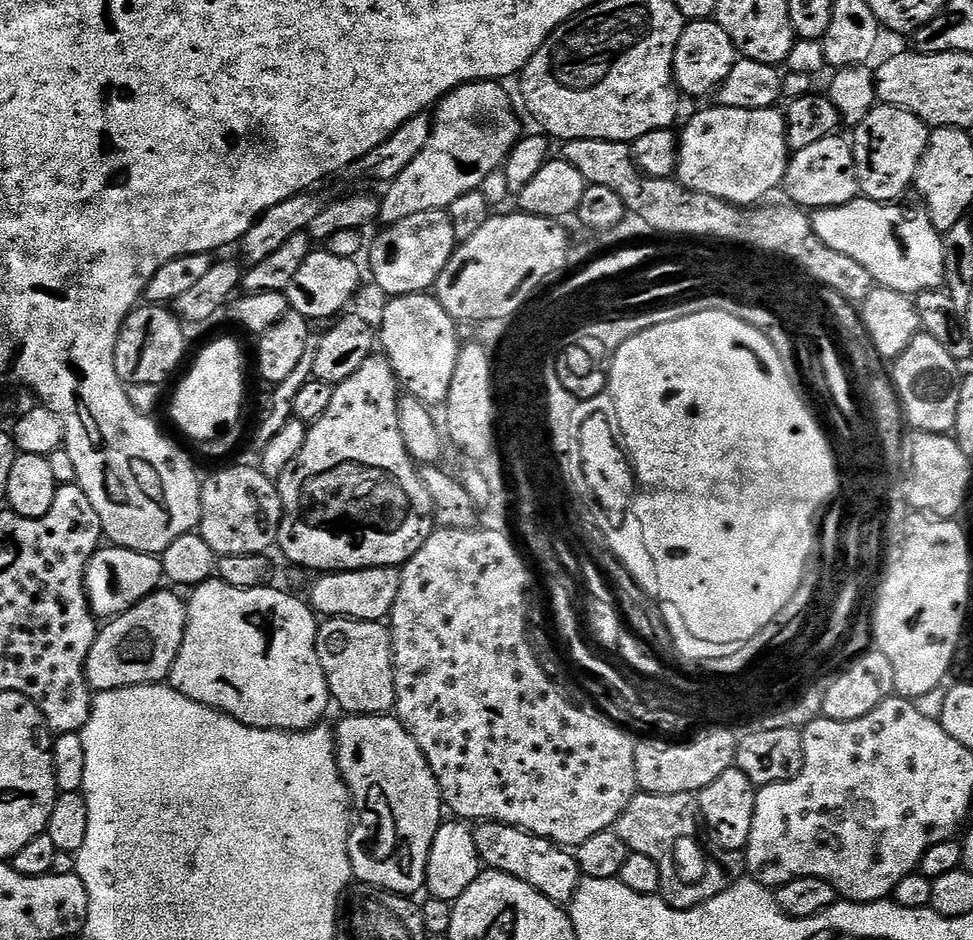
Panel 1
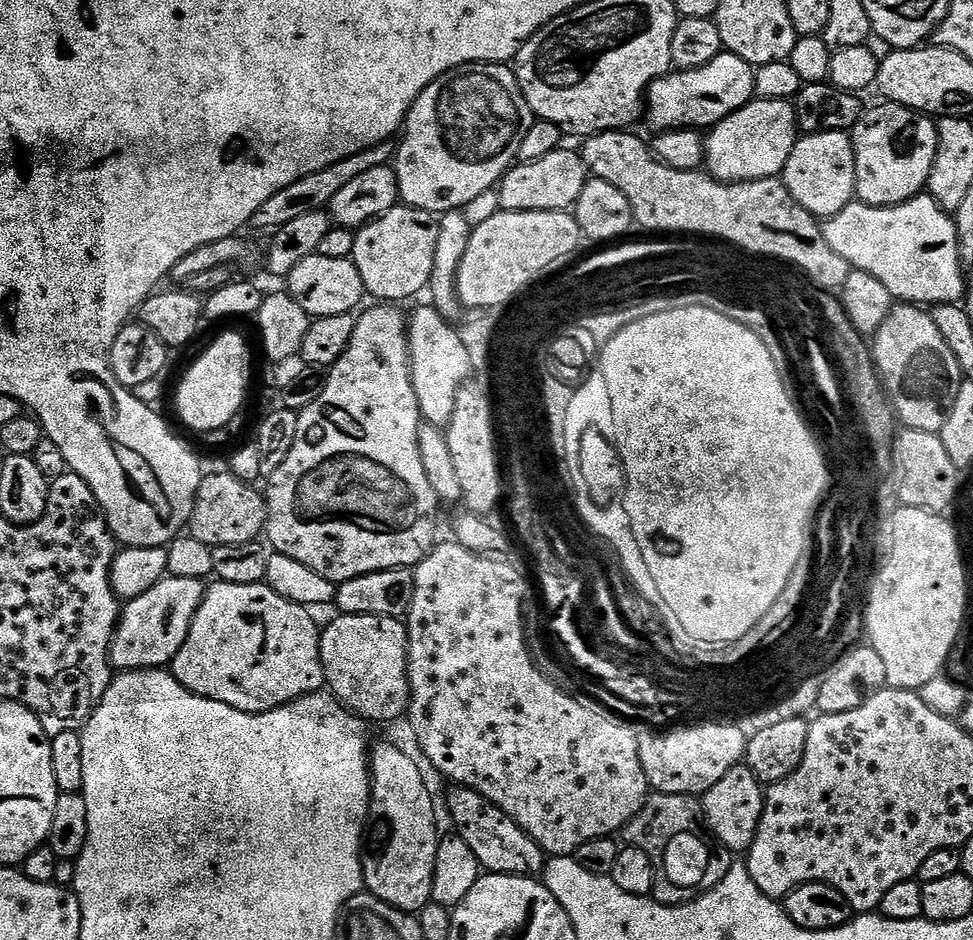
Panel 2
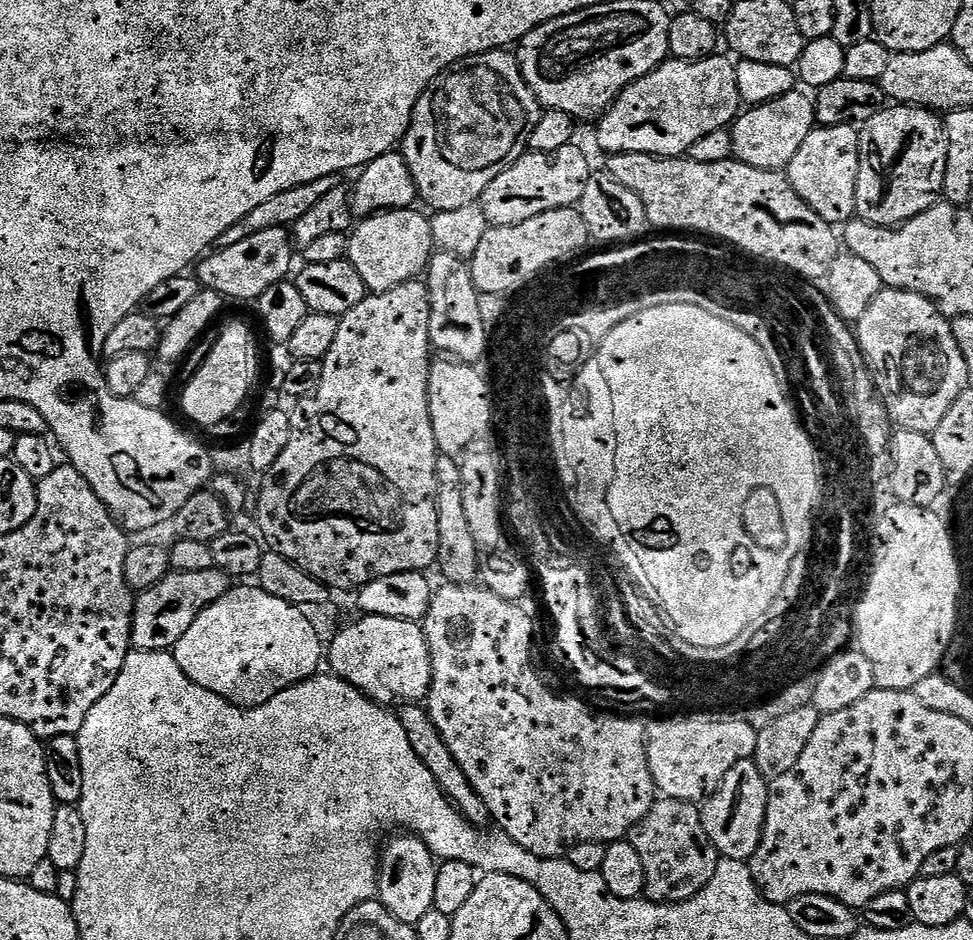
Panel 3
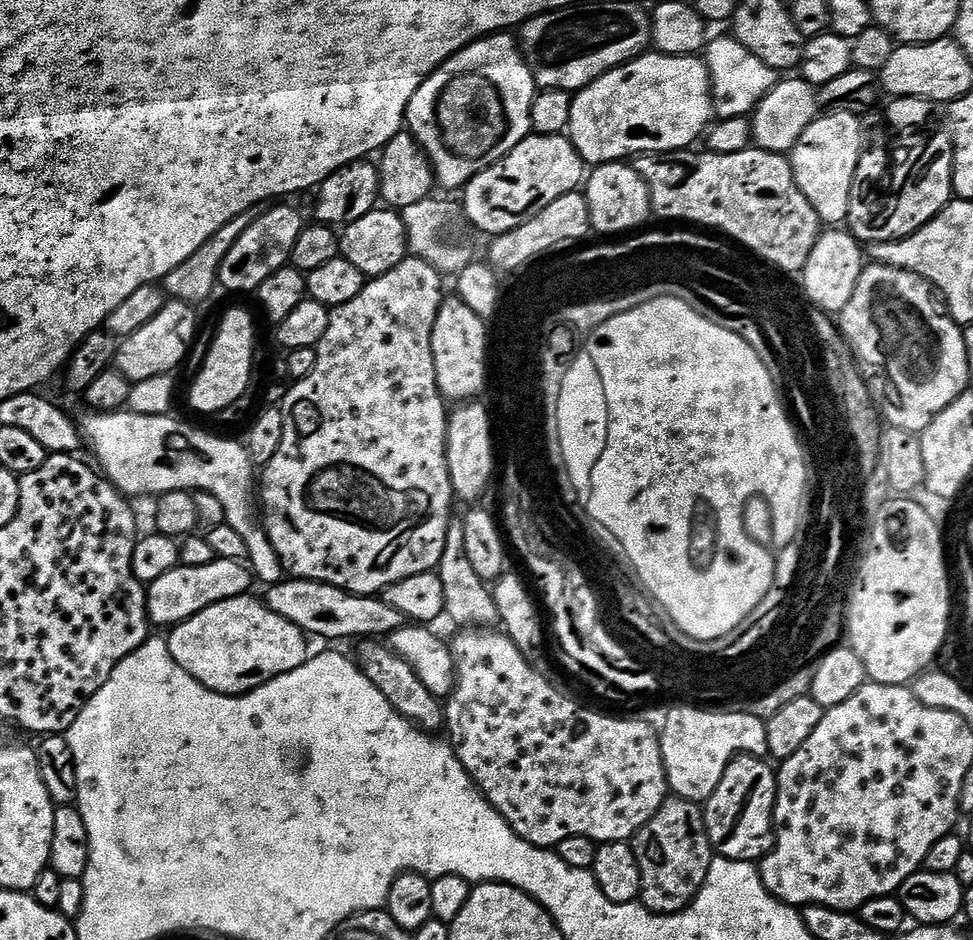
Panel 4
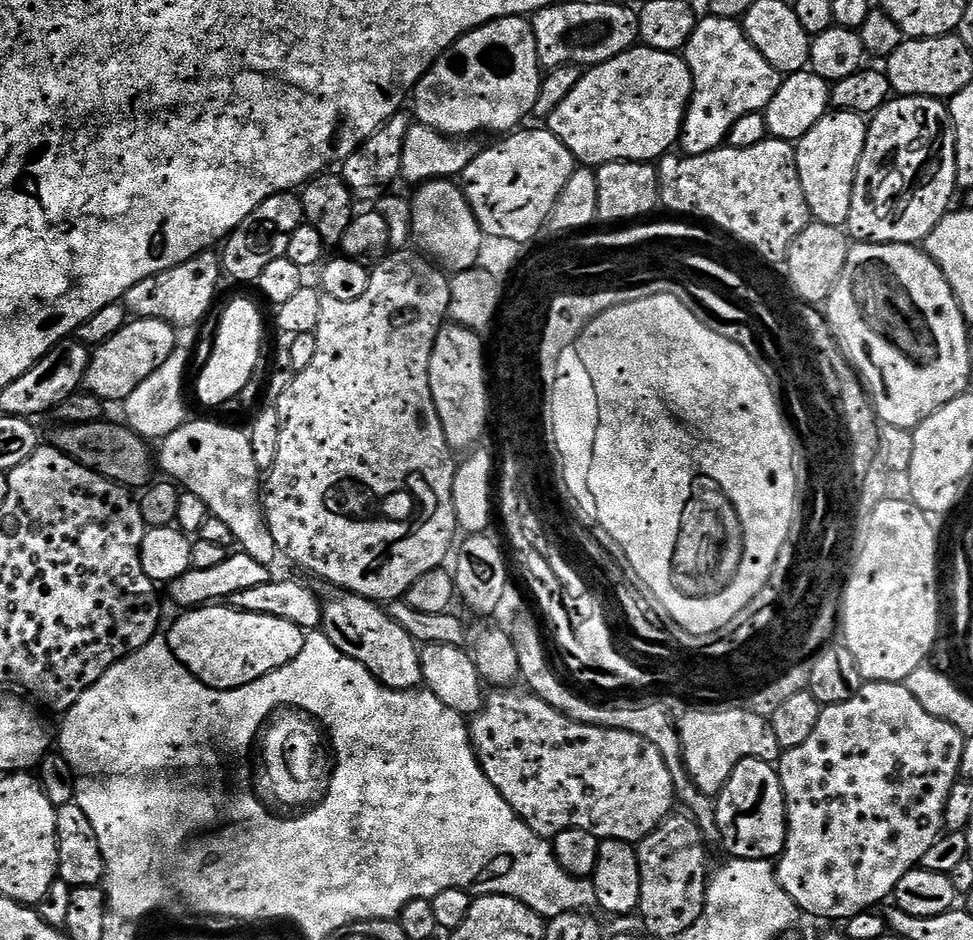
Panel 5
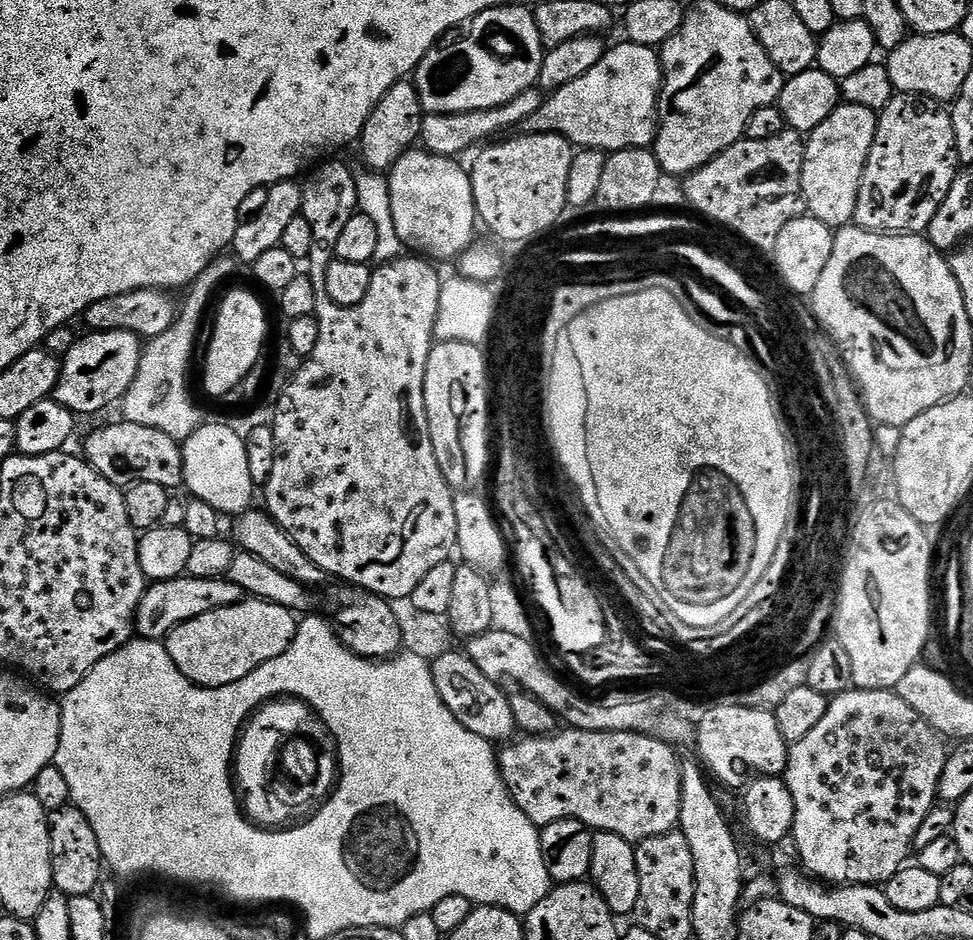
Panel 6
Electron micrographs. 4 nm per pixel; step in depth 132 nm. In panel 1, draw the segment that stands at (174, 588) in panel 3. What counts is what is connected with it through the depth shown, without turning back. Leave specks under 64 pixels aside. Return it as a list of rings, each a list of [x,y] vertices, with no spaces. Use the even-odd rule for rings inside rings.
[[[157,590],[121,616],[111,617],[99,629],[86,658],[84,676],[93,693],[143,684],[163,684],[169,679],[188,621],[188,605],[179,591]]]

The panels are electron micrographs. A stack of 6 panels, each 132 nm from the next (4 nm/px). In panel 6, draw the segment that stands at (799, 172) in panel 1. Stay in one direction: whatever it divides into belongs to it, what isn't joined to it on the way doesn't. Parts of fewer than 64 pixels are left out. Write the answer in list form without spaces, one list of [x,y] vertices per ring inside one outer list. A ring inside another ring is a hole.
[[[841,103],[813,132],[807,133],[802,162],[802,190],[807,211],[818,222],[839,230],[851,225],[856,218],[858,190],[870,146],[874,146],[877,113],[866,110],[866,106]]]

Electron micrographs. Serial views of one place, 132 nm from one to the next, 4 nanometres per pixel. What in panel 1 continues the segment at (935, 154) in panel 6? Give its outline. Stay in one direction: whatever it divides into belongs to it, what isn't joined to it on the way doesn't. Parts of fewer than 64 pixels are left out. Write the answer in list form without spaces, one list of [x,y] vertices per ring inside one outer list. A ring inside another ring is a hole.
[[[877,103],[875,108],[862,118],[862,122],[855,125],[853,136],[850,136],[852,153],[856,159],[856,173],[860,183],[860,191],[867,199],[896,202],[901,199],[907,188],[913,187],[916,179],[916,171],[920,165],[920,159],[924,151],[928,149],[930,135],[929,125],[923,124],[914,114],[910,114],[901,108],[895,108],[889,104]]]

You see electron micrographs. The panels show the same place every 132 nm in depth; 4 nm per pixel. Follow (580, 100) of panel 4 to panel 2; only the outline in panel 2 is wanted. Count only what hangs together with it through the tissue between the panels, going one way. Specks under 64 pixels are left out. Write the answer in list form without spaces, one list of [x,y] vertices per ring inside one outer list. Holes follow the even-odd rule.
[[[721,51],[714,62],[706,62],[701,68],[686,68],[669,71],[667,76],[653,82],[646,93],[646,112],[648,108],[648,124],[653,133],[671,132],[678,128],[695,128],[697,130],[711,130],[715,124],[730,118],[742,106],[746,106],[756,96],[756,68],[738,58],[732,52]]]

